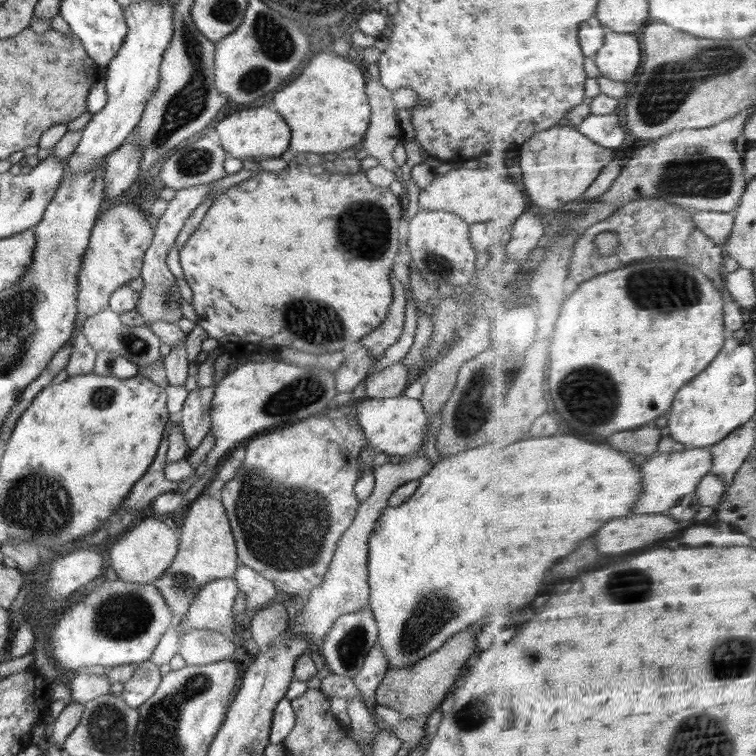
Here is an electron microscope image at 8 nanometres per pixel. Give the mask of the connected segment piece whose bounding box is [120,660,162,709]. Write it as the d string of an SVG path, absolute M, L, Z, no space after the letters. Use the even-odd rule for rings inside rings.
M150 660L134 665L138 665L138 668L133 677L124 682L120 696L130 708L139 709L156 692L162 676L158 670L159 666Z

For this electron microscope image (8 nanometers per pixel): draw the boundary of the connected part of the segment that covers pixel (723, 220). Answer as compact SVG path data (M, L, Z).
M697 211L693 219L700 230L705 231L723 247L733 236L737 215L735 212Z

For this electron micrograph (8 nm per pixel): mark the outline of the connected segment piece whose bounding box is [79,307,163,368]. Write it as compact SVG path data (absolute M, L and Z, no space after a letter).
M110 307L101 310L98 314L86 317L79 332L84 334L92 349L97 353L101 351L114 352L126 360L130 360L137 368L140 366L150 368L150 366L156 366L156 363L163 362L160 354L160 340L150 330L150 327L144 324L132 327L124 325L120 321L120 315L110 310Z

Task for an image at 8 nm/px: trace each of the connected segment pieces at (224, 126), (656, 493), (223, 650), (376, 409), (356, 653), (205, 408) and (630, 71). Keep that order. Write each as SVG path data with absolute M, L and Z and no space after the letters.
M252 108L236 114L229 114L216 124L215 133L220 138L222 148L228 156L244 160L264 160L278 158L290 146L290 128L288 123L275 110Z
M691 447L684 452L666 453L651 457L642 464L642 474L645 477L645 490L641 500L637 502L634 514L656 514L667 512L674 508L689 494L697 492L701 482L712 472L715 465L715 456L709 447Z
M190 629L179 643L179 653L186 664L208 665L228 660L234 654L234 638L226 637L214 630Z
M406 395L394 398L364 398L356 406L356 421L362 427L367 444L376 452L384 452L390 459L409 457L424 444L425 430L432 423L430 415L424 411L418 399L411 399Z
M368 604L358 612L339 616L334 622L334 626L330 628L330 631L324 637L324 643L322 643L320 654L324 658L325 667L329 668L334 674L353 678L355 674L358 674L370 649L377 642L377 635L376 619Z
M212 386L190 391L186 400L187 405L178 415L182 434L190 451L198 448L211 430L210 404L213 401L214 393L215 389Z
M612 32L595 60L601 74L620 82L636 79L642 66L642 44L634 33Z

